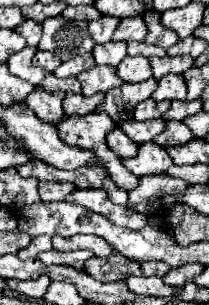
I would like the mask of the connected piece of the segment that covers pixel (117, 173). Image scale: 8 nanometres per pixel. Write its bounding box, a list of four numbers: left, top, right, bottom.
[56,113,136,191]

